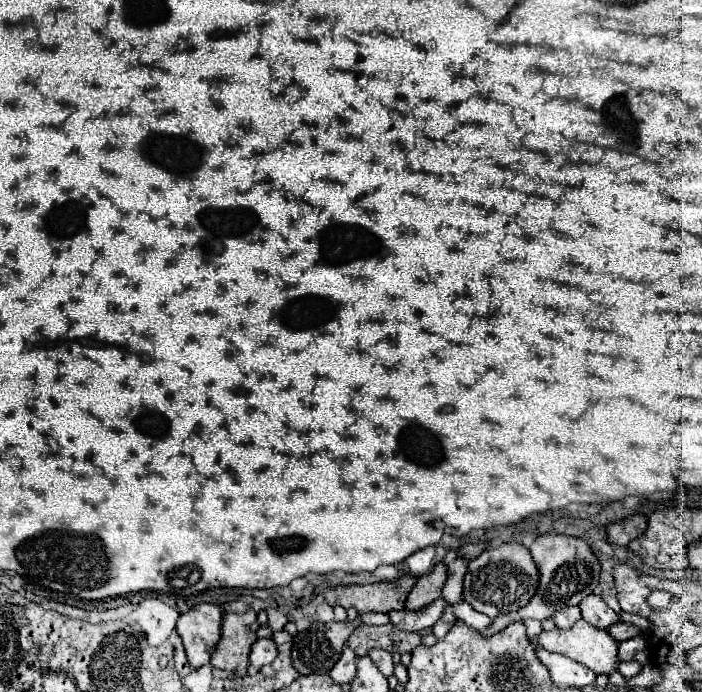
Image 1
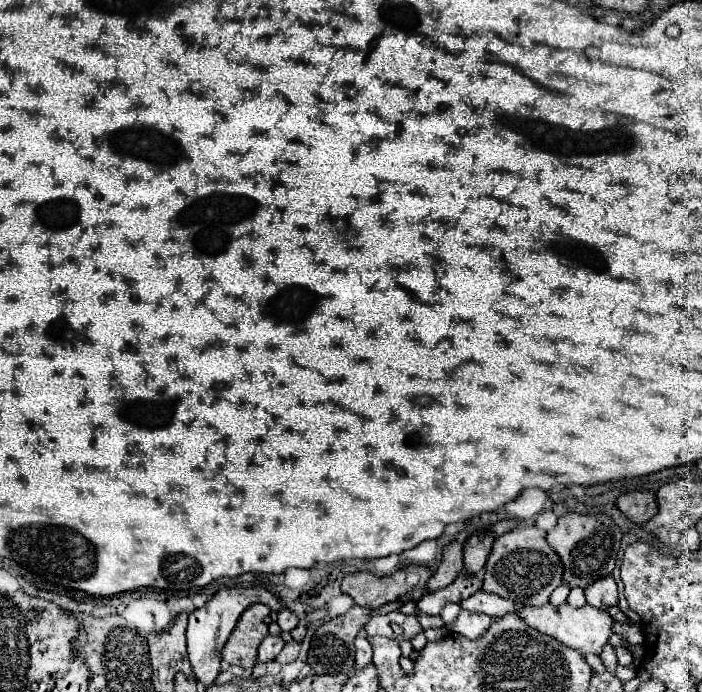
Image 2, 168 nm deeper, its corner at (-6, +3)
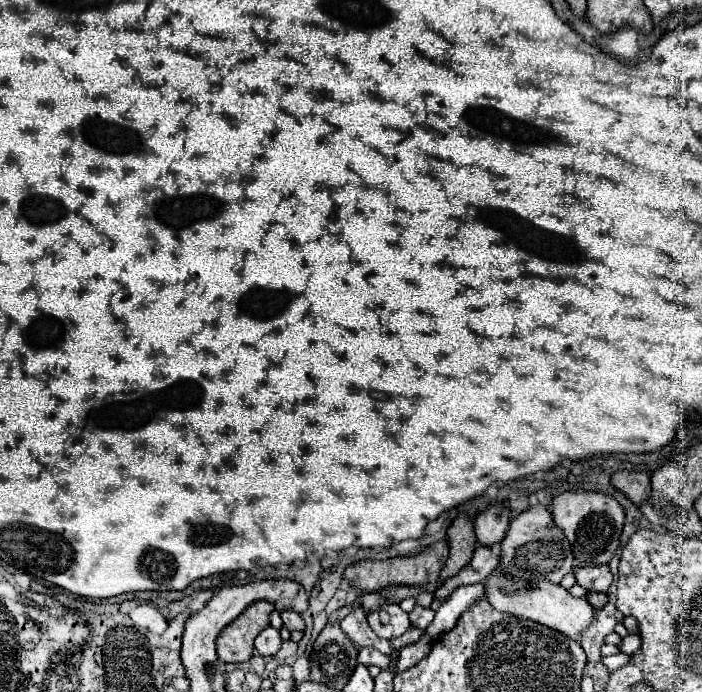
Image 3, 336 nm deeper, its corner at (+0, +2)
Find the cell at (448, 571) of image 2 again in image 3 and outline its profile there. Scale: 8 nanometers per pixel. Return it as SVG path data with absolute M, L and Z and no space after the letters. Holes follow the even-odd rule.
M458 515L454 523L446 531L446 541L450 549L450 557L446 559L446 565L440 573L440 581L446 581L454 577L464 565L470 563L472 553L476 549L476 537L474 537L474 523L466 515Z

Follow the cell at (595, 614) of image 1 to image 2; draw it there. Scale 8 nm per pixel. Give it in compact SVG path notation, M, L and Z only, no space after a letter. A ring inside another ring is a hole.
M612 576L600 578L600 582L594 582L586 588L586 600L588 604L606 610L608 606L618 604L618 586Z

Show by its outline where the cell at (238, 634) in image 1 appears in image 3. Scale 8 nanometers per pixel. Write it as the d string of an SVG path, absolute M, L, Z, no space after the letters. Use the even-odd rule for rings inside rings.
M256 601L246 607L216 639L216 653L224 663L244 663L254 653L254 639L264 631L270 621L268 615L274 605L268 601Z

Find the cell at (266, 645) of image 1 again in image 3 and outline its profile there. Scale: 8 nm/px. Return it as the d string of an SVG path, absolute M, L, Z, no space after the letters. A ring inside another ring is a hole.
M266 627L258 637L256 637L256 643L254 643L254 647L256 647L256 653L260 655L260 657L272 657L278 649L280 649L280 633L278 633L278 629L274 629L274 627Z

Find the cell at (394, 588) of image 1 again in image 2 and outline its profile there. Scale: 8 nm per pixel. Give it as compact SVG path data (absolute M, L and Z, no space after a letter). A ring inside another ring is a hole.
M406 566L382 578L370 572L354 572L344 576L342 592L350 594L356 604L372 608L394 600L420 600L428 592L426 582L432 574L434 570L426 566Z

